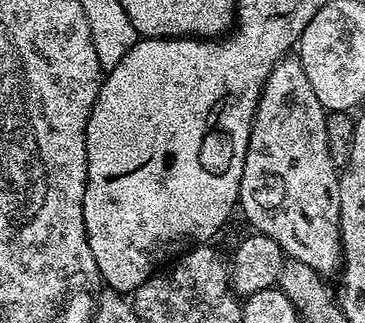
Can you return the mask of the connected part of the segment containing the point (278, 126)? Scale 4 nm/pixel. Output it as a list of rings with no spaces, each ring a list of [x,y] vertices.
[[[289,52],[283,56],[272,68],[268,75],[267,82],[260,94],[259,102],[256,105],[255,117],[252,120],[251,136],[248,139],[247,154],[243,162],[242,181],[239,183],[239,198],[238,208],[243,212],[247,222],[251,225],[250,228],[255,232],[260,232],[266,237],[274,239],[280,249],[283,250],[285,257],[291,260],[298,260],[306,263],[317,273],[323,276],[330,276],[335,269],[341,267],[343,261],[343,252],[341,250],[341,203],[339,201],[340,177],[339,169],[330,158],[329,142],[326,135],[326,116],[327,110],[320,104],[318,96],[314,91],[314,86],[310,83],[310,78],[306,75],[306,70],[302,66],[299,53]]]

